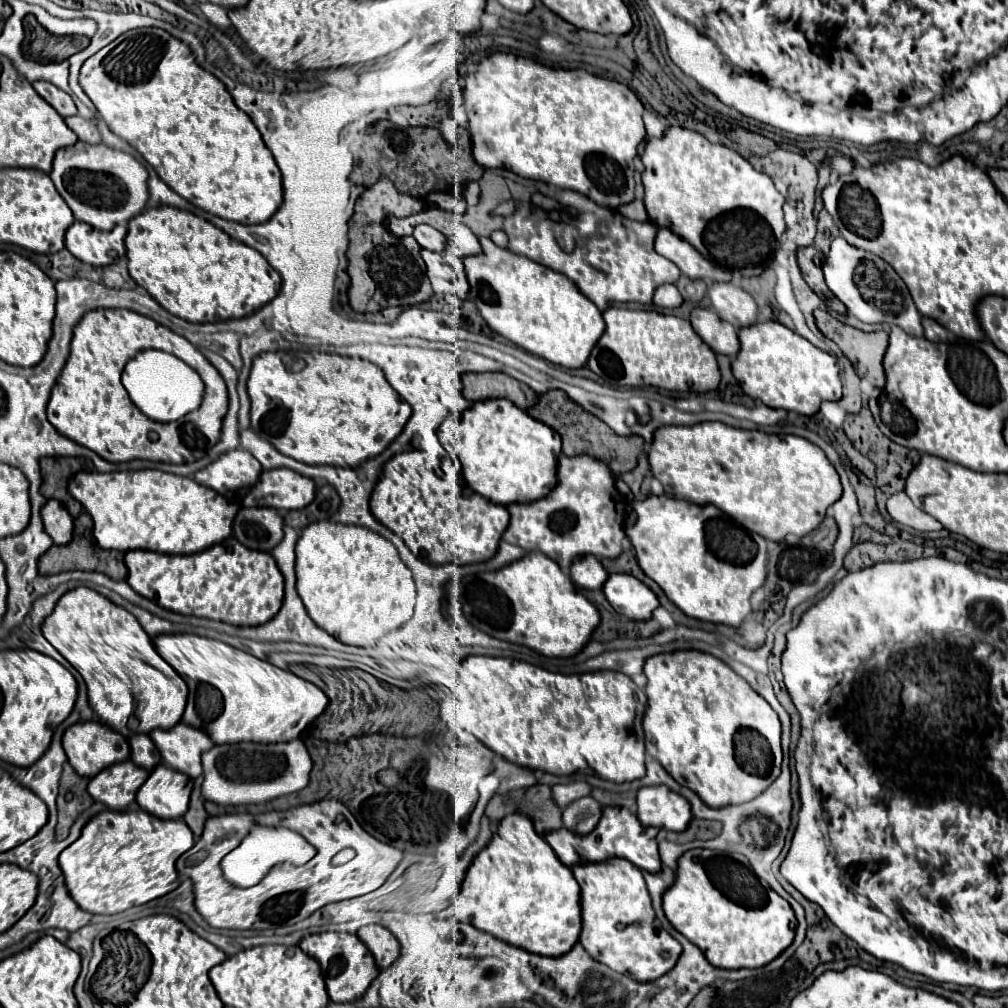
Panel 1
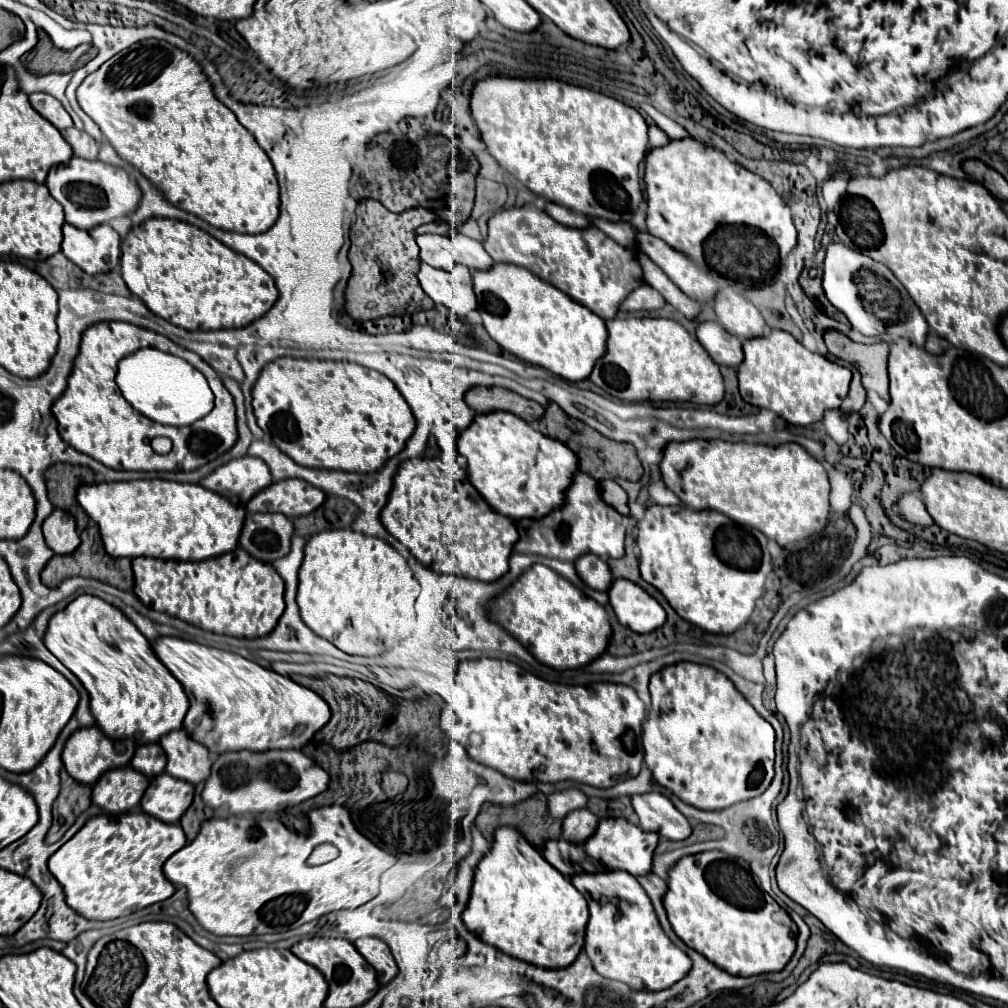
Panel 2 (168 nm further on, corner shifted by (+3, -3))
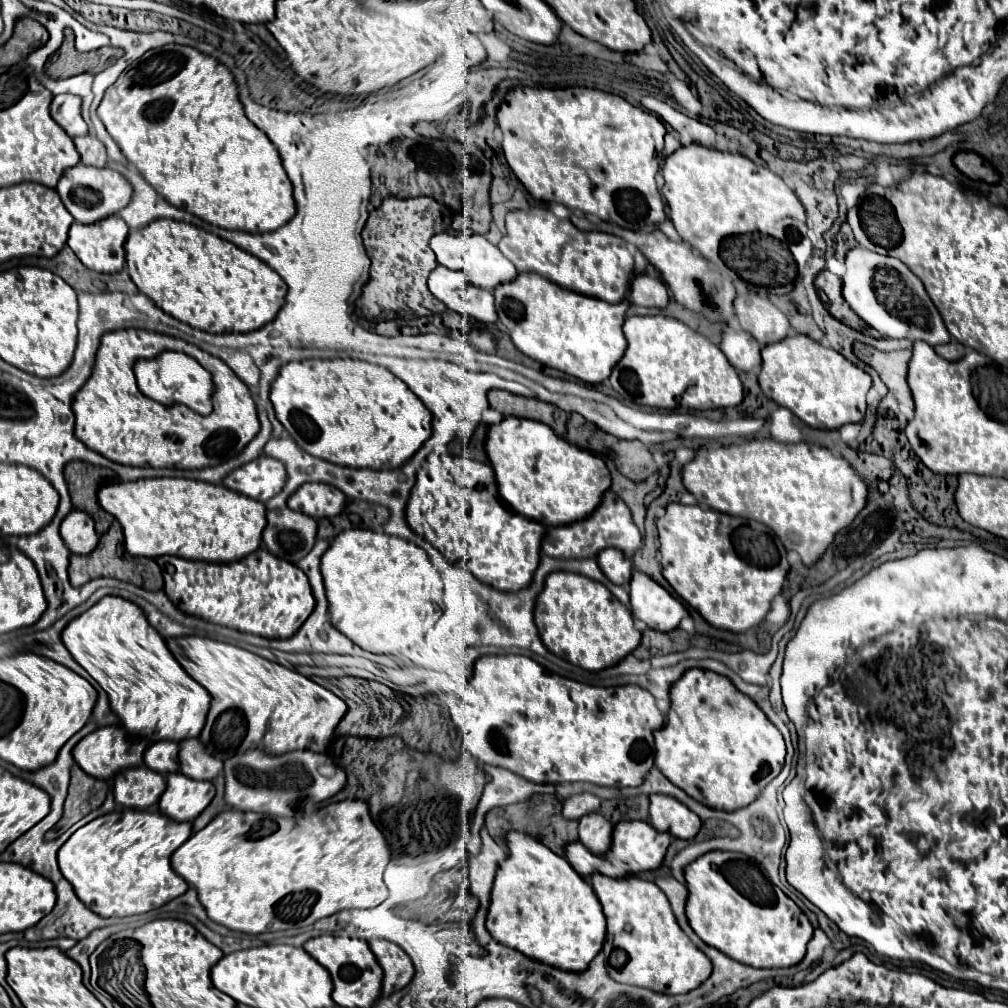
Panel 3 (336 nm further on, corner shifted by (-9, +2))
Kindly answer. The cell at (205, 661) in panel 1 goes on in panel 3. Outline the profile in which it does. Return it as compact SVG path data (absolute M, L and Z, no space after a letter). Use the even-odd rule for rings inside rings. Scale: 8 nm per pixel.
M183 636L167 640L167 646L185 672L213 696L199 740L219 760L253 748L267 754L285 754L291 750L325 752L333 730L347 712L347 704L341 698L313 680L233 644Z

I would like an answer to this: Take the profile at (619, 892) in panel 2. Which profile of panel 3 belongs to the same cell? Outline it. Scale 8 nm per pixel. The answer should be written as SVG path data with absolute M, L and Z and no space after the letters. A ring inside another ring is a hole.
M601 874L591 876L591 886L603 906L603 914L607 918L607 940L603 952L607 956L607 972L615 982L649 988L653 992L663 994L687 994L711 974L711 960L689 940L689 936L679 928L675 914L667 896L647 880L639 878L607 878Z

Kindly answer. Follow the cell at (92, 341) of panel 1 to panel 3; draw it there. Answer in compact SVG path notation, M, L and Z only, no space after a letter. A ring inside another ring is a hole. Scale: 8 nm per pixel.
M117 330L101 338L95 368L85 386L75 394L75 436L91 450L123 466L151 468L207 468L235 458L259 432L257 406L251 390L235 376L235 372L219 358L199 350L183 340L149 332L149 330ZM163 350L177 350L193 356L213 378L213 412L199 416L191 408L173 404L165 406L141 394L133 366L141 358L155 358Z

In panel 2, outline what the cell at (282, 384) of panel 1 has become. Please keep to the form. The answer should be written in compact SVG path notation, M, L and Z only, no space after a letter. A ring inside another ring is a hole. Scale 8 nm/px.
M293 357L275 359L271 365L265 365L251 395L257 425L285 455L303 467L371 473L397 455L415 431L415 417L395 385L391 385L391 381L387 381L381 373L347 361L309 361Z

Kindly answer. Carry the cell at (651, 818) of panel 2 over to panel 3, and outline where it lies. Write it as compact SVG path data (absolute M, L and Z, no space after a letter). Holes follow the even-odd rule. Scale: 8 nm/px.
M651 794L651 824L659 832L689 840L701 828L701 818L673 796Z

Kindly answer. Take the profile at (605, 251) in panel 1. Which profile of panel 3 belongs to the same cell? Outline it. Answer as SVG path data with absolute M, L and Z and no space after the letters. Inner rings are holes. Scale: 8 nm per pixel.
M529 208L527 212L509 212L507 214L507 236L501 238L499 250L505 258L509 258L517 272L535 272L567 290L587 294L611 304L617 304L627 290L627 276L633 270L633 254L627 250L625 240L603 234L603 232L581 232L569 220L559 220L551 210L545 208Z

